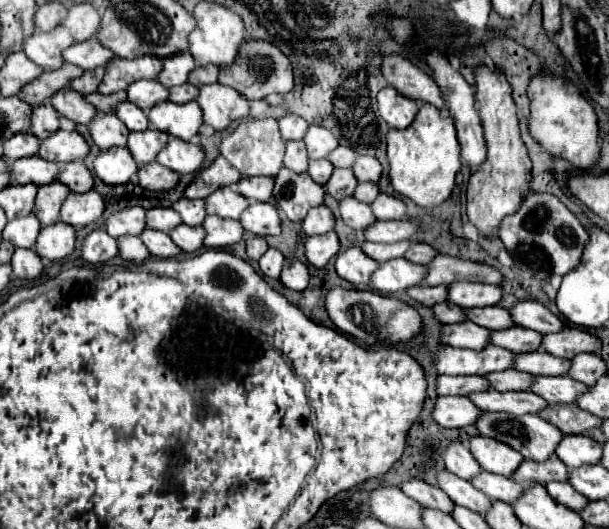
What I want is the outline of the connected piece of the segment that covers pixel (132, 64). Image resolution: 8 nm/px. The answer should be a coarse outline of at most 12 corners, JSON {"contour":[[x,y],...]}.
{"contour":[[152,55],[112,57],[98,93],[110,95],[138,79],[156,79]]}

